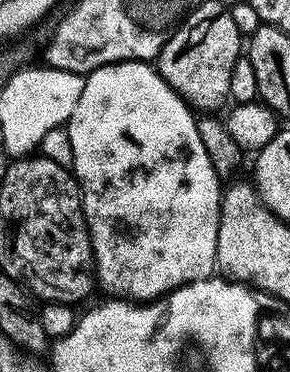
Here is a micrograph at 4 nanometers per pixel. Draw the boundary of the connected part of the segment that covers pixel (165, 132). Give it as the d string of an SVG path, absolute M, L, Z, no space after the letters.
M115 62L113 66L101 66L85 75L83 91L64 132L70 137L70 154L74 157L72 173L82 188L82 210L86 213L86 226L90 230L90 243L94 249L96 278L106 290L115 290L115 295L125 296L130 300L153 300L179 290L190 282L199 282L215 273L218 260L218 225L222 211L223 183L218 173L208 160L208 151L200 141L198 118L195 111L184 99L162 79L161 74L150 62Z

